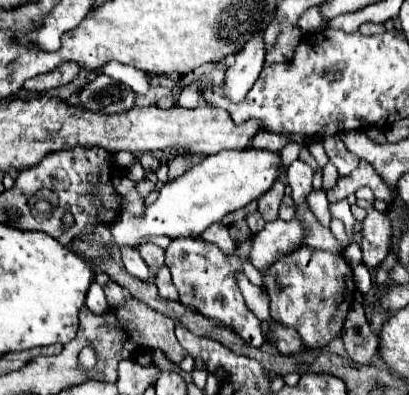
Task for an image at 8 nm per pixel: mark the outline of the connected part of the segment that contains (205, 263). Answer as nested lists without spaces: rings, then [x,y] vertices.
[[[174,238],[166,248],[166,266],[172,272],[172,280],[180,292],[182,304],[198,310],[206,318],[220,322],[222,326],[232,328],[250,346],[258,348],[264,344],[262,322],[248,310],[236,280],[236,272],[242,272],[242,264],[250,260],[250,250],[252,240],[244,240],[234,248],[232,254],[224,254],[216,244],[200,238]]]

